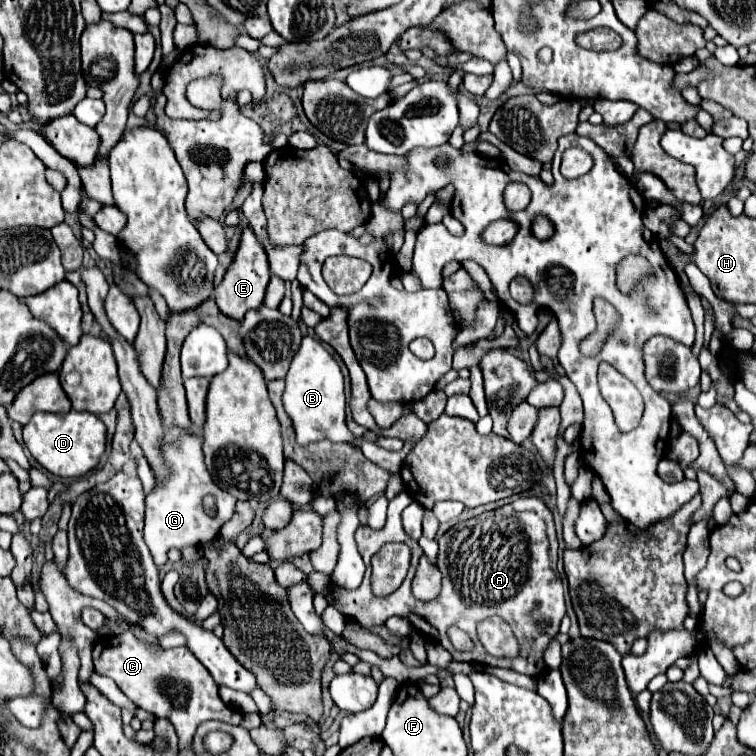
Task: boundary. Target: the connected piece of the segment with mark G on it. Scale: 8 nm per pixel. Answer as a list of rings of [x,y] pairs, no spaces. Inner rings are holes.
[[[167,429],[165,437],[163,437],[163,453],[165,459],[169,463],[171,469],[171,477],[167,483],[163,485],[155,485],[155,489],[147,495],[147,509],[145,509],[145,543],[153,555],[153,561],[157,567],[163,567],[167,563],[167,551],[171,547],[183,549],[187,545],[201,545],[203,541],[213,539],[221,525],[231,519],[231,515],[235,513],[235,503],[237,499],[233,495],[229,495],[227,491],[219,489],[211,475],[205,469],[203,463],[203,451],[201,451],[201,441],[203,437],[199,435],[191,435],[183,429]],[[183,443],[189,443],[183,445]],[[191,443],[197,443],[197,447],[191,447]],[[205,495],[213,495],[217,501],[217,511],[219,515],[213,519],[209,515],[205,515],[201,501]]]

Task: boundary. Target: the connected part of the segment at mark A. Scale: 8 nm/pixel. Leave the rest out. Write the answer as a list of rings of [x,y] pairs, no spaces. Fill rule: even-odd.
[[[403,491],[395,499],[391,499],[387,511],[387,523],[383,529],[375,531],[367,525],[361,525],[357,529],[355,541],[367,565],[365,579],[354,591],[328,586],[321,592],[328,603],[345,617],[351,617],[357,623],[361,623],[363,627],[383,625],[389,617],[407,619],[411,625],[417,627],[417,617],[421,617],[435,629],[437,633],[435,639],[453,655],[455,661],[469,661],[469,663],[479,663],[477,645],[471,651],[457,651],[449,643],[447,627],[457,625],[473,639],[473,627],[477,625],[479,619],[485,619],[489,615],[499,615],[511,625],[521,645],[521,657],[513,661],[513,669],[529,677],[537,677],[539,673],[543,673],[541,667],[543,653],[559,633],[559,623],[565,615],[563,583],[555,569],[555,553],[553,553],[557,537],[555,537],[553,515],[547,509],[547,505],[537,497],[517,499],[495,511],[483,513],[481,517],[459,521],[455,527],[443,533],[439,537],[439,555],[437,555],[437,567],[443,573],[443,591],[435,601],[429,603],[421,603],[411,593],[411,581],[415,577],[415,569],[419,565],[423,551],[419,543],[411,539],[403,529],[401,513],[405,507],[407,507],[407,493]],[[389,541],[405,541],[411,547],[413,551],[411,569],[409,575],[405,577],[405,583],[399,587],[399,591],[387,597],[375,597],[371,591],[371,557]],[[541,619],[551,621],[547,633],[541,633],[535,627],[535,621]]]

